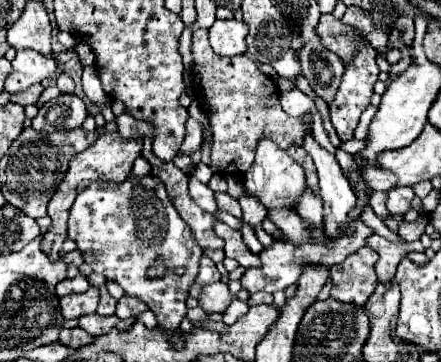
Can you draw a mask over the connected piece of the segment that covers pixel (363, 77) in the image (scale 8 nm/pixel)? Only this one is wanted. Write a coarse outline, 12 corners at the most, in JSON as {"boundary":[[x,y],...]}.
{"boundary":[[354,42],[358,54],[344,76],[330,118],[342,142],[350,140],[370,106],[378,80],[376,50]]}

